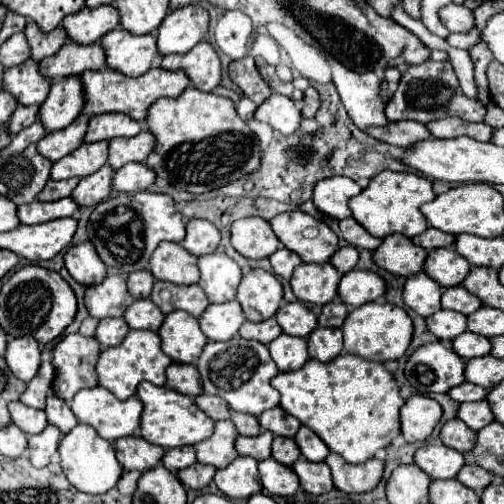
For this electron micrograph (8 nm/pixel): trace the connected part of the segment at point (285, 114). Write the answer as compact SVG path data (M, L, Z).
M270 95L258 109L254 119L272 125L280 133L288 135L294 133L302 121L302 113L290 97L284 95Z

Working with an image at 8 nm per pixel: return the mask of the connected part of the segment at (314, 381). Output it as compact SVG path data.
M342 353L328 363L320 363L316 359L308 359L304 367L296 371L278 373L272 379L272 387L280 393L280 407L294 415L302 425L310 427L330 451L342 455L348 463L364 463L382 447L388 447L390 441L400 433L398 411L404 405L404 399L398 393L398 385L394 377L386 371L382 363L366 361L356 355Z

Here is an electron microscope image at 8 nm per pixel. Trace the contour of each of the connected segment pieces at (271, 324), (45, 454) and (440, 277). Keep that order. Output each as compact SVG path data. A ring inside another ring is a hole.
M274 317L266 319L266 321L260 321L260 323L252 323L252 321L246 321L240 331L238 331L244 339L256 339L260 343L270 343L272 339L276 339L282 329L278 325L278 321Z
M48 425L42 433L28 437L28 457L34 467L46 467L52 459L52 455L58 449L60 433L54 429L54 425Z
M438 247L432 249L426 257L424 271L428 277L432 277L442 287L454 287L464 281L464 277L470 271L470 263L458 255L452 247Z

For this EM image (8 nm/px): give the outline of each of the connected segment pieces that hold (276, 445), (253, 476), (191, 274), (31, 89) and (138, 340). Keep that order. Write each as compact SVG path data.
M274 437L272 443L272 457L276 461L280 461L286 467L292 467L296 459L300 459L300 449L294 443L294 439L286 439L286 437Z
M236 457L228 467L216 471L214 481L230 499L248 499L262 491L258 463L252 457Z
M160 243L150 259L150 271L156 279L174 285L192 285L200 279L196 257L186 253L180 243Z
M34 59L4 71L4 89L22 105L42 105L50 93L50 85L52 81L46 81L46 77L38 73L38 61Z
M128 331L124 341L116 347L104 349L100 353L100 359L96 363L98 383L112 391L118 399L128 399L136 393L136 387L140 381L150 381L154 385L166 383L166 367L172 363L172 359L160 349L160 337L154 331Z

